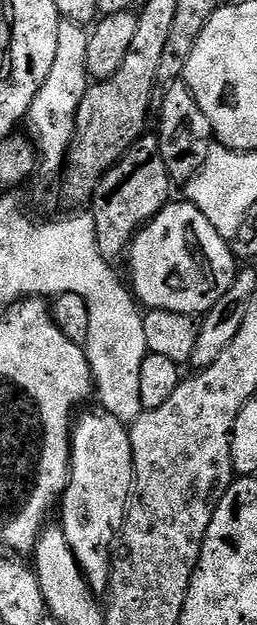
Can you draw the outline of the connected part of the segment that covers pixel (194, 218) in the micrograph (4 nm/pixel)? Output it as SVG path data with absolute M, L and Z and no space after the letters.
M187 199L173 200L165 205L163 211L153 221L143 225L132 239L126 254L128 273L132 276L130 288L132 296L145 310L161 309L175 313L203 315L208 312L234 283L238 272L238 258L232 251L231 244L210 227L210 219L202 215Z

